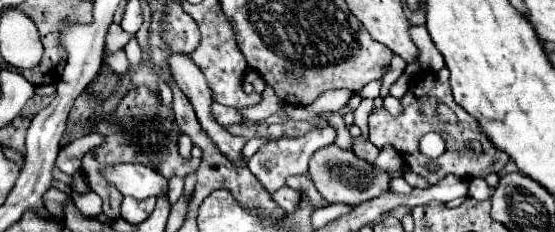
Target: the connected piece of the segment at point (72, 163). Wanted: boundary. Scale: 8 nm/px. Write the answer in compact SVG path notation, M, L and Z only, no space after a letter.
M90 133L90 135L84 135L84 137L68 143L66 147L60 149L58 159L56 159L56 167L60 171L72 175L76 169L80 169L84 153L98 147L98 145L102 145L102 143L104 143L104 137L100 133Z

